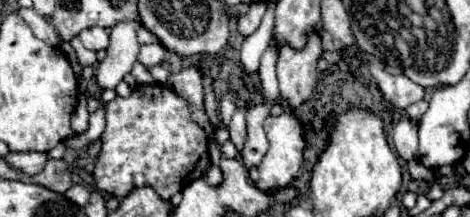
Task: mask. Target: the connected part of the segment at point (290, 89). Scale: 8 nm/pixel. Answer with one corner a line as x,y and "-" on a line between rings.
319,26
307,36
307,44
301,50
283,44
277,58
277,80
283,102
289,108
301,106
317,84
317,62
323,54

